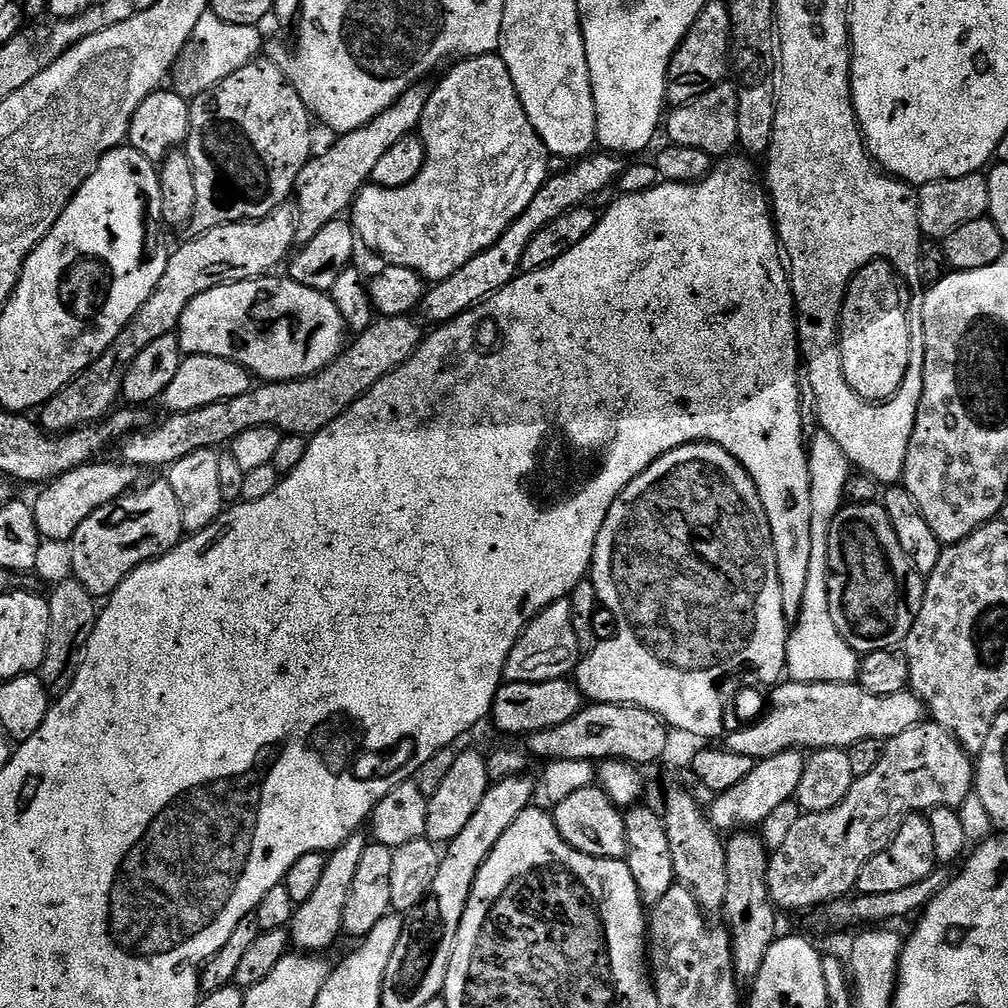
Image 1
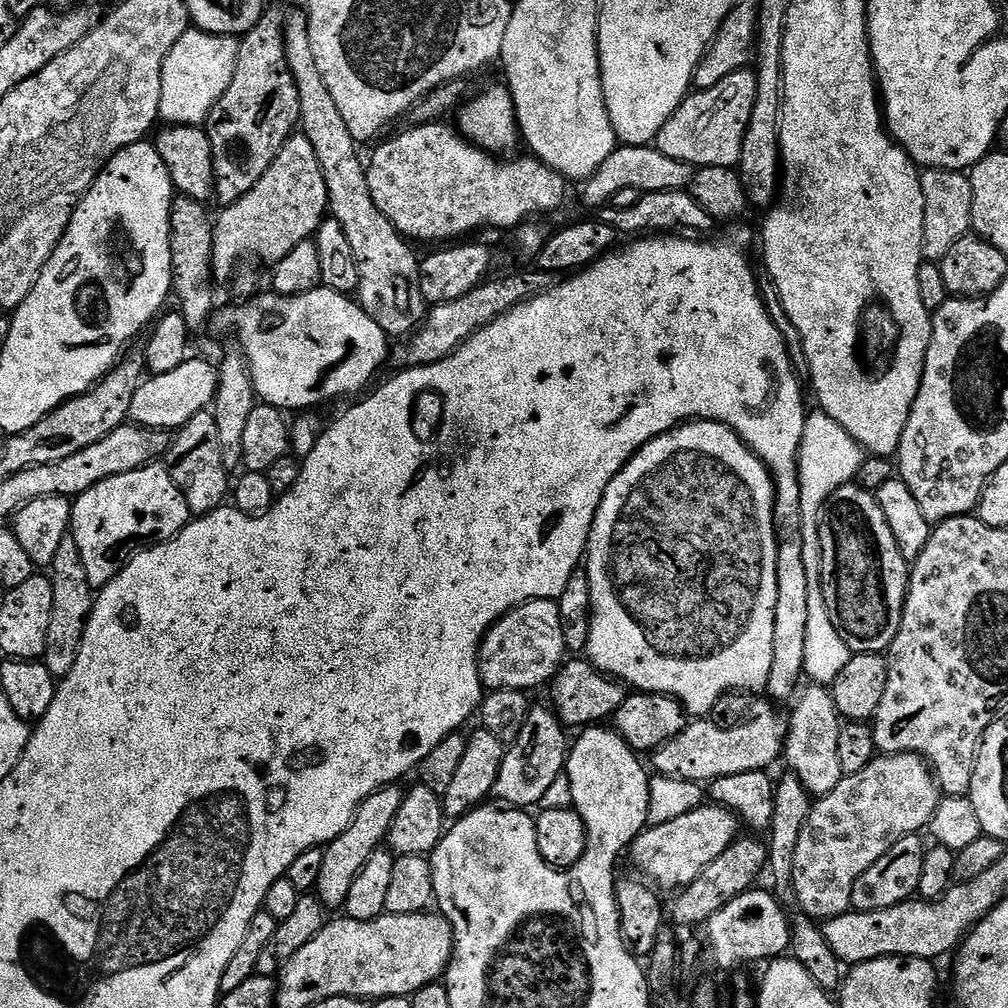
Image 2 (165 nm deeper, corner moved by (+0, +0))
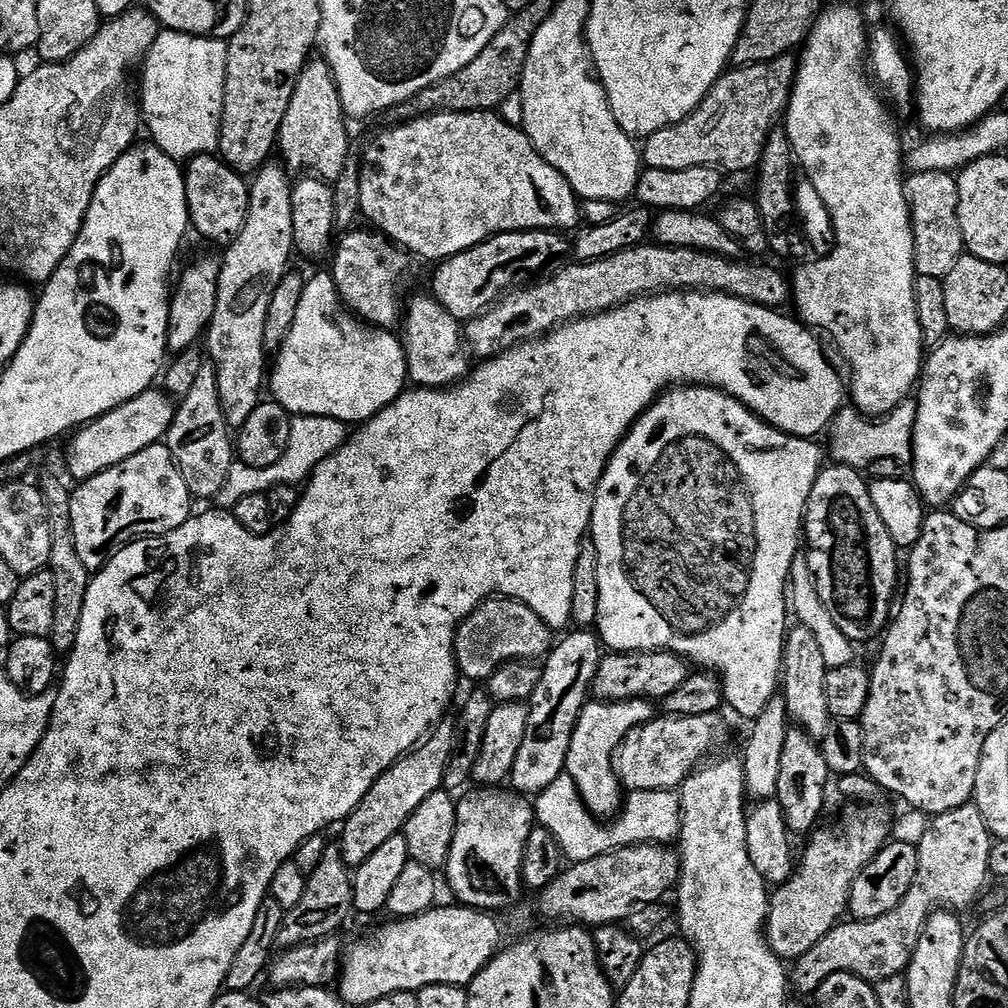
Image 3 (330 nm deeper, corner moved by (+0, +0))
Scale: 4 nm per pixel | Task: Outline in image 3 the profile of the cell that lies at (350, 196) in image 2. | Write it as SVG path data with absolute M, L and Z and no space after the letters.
M431 294L416 296L407 301L406 311L402 316L402 343L408 378L413 385L422 388L447 388L460 383L470 371L469 353L466 351L462 324L436 301Z

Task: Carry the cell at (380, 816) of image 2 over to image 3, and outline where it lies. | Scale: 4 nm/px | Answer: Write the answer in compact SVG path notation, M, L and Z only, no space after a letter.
M441 722L436 725L434 731L419 746L412 749L407 756L402 757L362 798L362 802L348 815L339 829L340 841L338 847L342 858L355 870L359 864L366 862L378 846L383 846L394 834L404 831L406 822L430 794L441 791L444 786L446 766L450 762L450 754L456 737L456 726L452 722Z

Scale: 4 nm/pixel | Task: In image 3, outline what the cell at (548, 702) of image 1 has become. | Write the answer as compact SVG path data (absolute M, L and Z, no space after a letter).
M614 652L601 655L600 665L594 674L591 695L600 702L623 700L650 700L663 702L690 675L689 661L673 652Z

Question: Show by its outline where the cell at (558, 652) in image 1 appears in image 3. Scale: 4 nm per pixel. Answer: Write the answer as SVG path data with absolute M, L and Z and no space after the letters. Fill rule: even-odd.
M493 598L484 601L458 625L454 654L461 677L486 682L502 664L536 662L554 647L554 632L531 603ZM540 656L540 657L539 657Z

